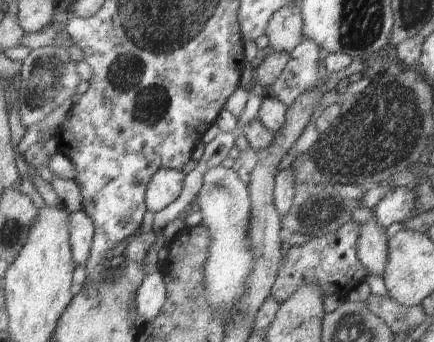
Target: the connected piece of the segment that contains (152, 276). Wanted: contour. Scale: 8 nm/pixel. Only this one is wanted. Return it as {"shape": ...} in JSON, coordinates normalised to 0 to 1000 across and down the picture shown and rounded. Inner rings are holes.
{"shape":[[[350,781],[341,789],[336,813],[327,813],[323,836],[313,842],[311,892],[313,936],[311,953],[323,953],[350,942],[364,912],[378,898],[385,863],[373,789]]]}

